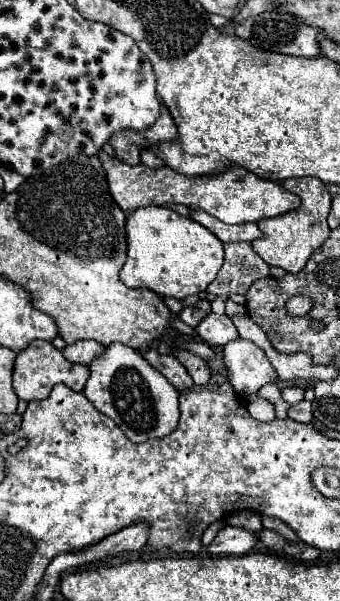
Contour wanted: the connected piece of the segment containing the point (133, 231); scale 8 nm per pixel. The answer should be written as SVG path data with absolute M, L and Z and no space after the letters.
M141 207L129 213L125 231L127 231L127 261L121 269L121 279L127 287L147 287L161 297L183 299L187 295L205 291L223 265L223 243L209 229L191 221L189 217L181 217L173 209Z

